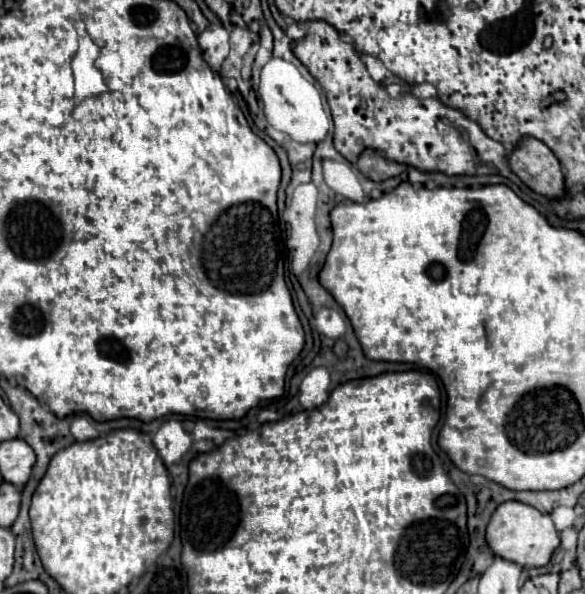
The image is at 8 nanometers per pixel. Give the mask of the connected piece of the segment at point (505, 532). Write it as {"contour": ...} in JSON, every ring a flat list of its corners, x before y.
{"contour":[[509,500,499,504,493,512,487,524,487,544,493,554,509,562,515,562,523,568,537,568,549,564,553,550,559,546,559,532,555,530,549,514,543,514,537,508,531,508,529,504]]}

